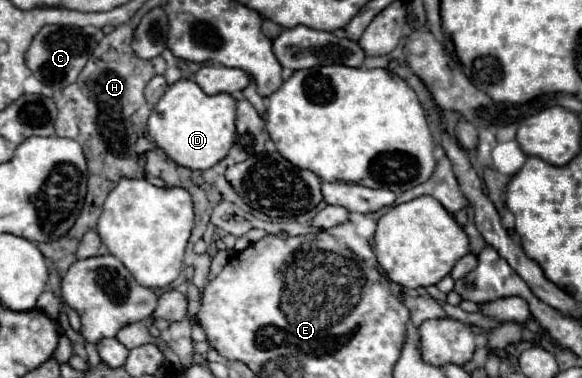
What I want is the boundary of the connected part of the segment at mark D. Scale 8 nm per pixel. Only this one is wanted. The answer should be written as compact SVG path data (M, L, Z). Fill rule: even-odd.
M181 79L167 87L165 95L155 105L147 131L155 145L181 167L209 169L227 157L235 141L235 99L227 93L205 95L195 81Z

